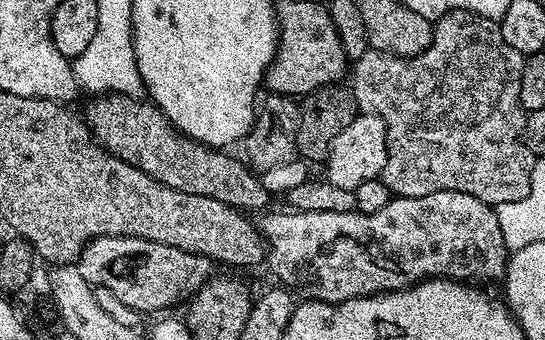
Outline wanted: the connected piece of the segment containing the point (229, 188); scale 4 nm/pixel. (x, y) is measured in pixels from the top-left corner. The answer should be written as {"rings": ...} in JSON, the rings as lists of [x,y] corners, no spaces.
{"rings":[[[99,94],[88,100],[85,123],[95,141],[109,154],[121,158],[121,162],[129,162],[129,166],[149,174],[149,178],[185,194],[217,198],[217,202],[225,202],[244,214],[262,213],[273,200],[262,179],[242,159],[234,160],[226,156],[226,151],[190,140],[172,127],[154,104],[114,94]]]}

